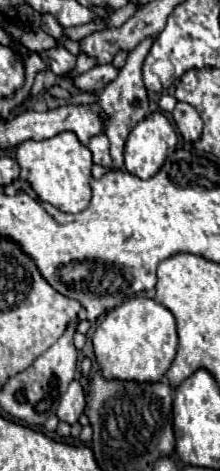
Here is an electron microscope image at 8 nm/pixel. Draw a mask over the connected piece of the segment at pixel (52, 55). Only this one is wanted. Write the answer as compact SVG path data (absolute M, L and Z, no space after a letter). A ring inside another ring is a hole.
M52 48L52 50L46 50L46 52L40 52L42 56L46 56L48 64L50 64L50 70L56 74L56 76L66 76L74 70L74 64L76 64L76 56L70 54L66 48Z

